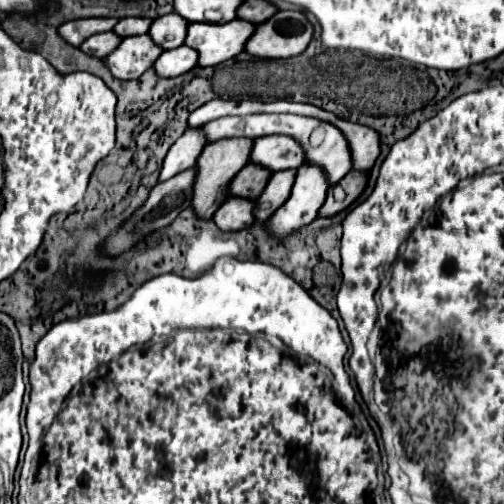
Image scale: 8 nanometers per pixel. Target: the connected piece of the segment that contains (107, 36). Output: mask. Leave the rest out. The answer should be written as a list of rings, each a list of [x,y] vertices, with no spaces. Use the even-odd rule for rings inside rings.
[[[100,32],[100,34],[94,34],[92,38],[86,38],[86,40],[80,44],[80,50],[84,50],[84,54],[88,54],[88,56],[104,58],[104,56],[108,56],[118,44],[120,44],[120,38],[116,38],[116,34],[112,34],[112,32]]]

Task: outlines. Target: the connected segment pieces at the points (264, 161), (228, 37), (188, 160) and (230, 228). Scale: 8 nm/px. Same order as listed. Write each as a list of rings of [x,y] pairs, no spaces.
[[[288,136],[256,138],[250,150],[250,162],[268,168],[270,172],[298,168],[304,162],[304,152],[296,140]]]
[[[232,20],[226,24],[188,24],[184,44],[198,52],[198,66],[216,66],[244,50],[254,24]]]
[[[188,128],[176,144],[170,146],[166,158],[164,158],[164,166],[160,170],[158,182],[170,180],[172,176],[192,168],[196,164],[196,158],[200,156],[202,148],[204,148],[204,134],[200,134],[198,128]]]
[[[228,198],[214,214],[214,224],[224,230],[224,232],[234,232],[234,230],[242,230],[254,224],[254,216],[252,216],[252,202],[244,200],[244,198]]]

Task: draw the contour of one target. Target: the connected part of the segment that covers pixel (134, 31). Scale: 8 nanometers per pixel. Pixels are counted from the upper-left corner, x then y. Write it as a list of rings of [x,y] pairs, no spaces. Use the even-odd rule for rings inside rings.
[[[122,18],[116,26],[114,26],[114,32],[120,36],[120,38],[126,38],[126,36],[138,36],[138,34],[146,34],[148,28],[150,28],[152,20],[148,18]]]

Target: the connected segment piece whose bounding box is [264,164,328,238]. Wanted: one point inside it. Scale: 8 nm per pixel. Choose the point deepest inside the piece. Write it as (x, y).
(309, 191)

